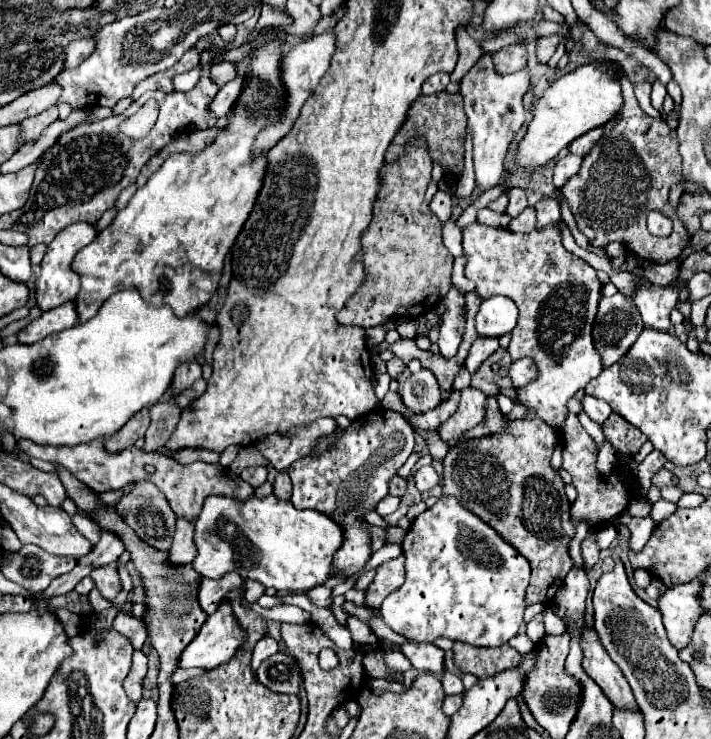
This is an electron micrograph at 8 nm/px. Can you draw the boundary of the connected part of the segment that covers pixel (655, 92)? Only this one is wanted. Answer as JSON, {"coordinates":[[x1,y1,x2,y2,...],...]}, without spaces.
{"coordinates":[[656,80,652,84,651,104,660,112,662,111,665,95,667,95,666,86,664,86,660,81]]}

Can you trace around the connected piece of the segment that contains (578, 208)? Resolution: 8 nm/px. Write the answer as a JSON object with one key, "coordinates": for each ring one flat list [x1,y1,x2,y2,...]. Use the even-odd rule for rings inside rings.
{"coordinates":[[620,72,620,84,624,94,622,112,604,124,602,140,590,150,588,158,584,158,580,172,562,186,562,194,568,200,578,230,590,244,606,248,610,242,620,242,642,260,654,260,658,264,670,262,676,260,688,244,688,232,678,220,676,210,668,204,670,188,682,180,680,142,664,120,654,120,642,112,624,72],[652,210,672,220,674,230,668,238,658,238,648,232,646,216]]}

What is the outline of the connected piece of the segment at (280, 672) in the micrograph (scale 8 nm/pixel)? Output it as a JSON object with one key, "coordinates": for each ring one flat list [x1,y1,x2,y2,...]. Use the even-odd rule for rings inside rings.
{"coordinates":[[276,652,266,658,258,668,258,680,278,694,298,694,302,682,302,670,298,660,288,654]]}

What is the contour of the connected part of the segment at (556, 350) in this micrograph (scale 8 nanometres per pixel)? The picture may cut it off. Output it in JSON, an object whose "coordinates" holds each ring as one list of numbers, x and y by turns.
{"coordinates":[[476,222,464,230,462,246,468,256,466,278,476,284,476,294,482,300,504,294,518,304,520,316,512,330,508,352,512,360,530,356,538,366,538,378,518,388,518,402,534,410,560,436,566,402,602,372,602,358,592,340,596,306,602,298,596,270,562,246,562,234,556,224,530,234,516,234]]}

